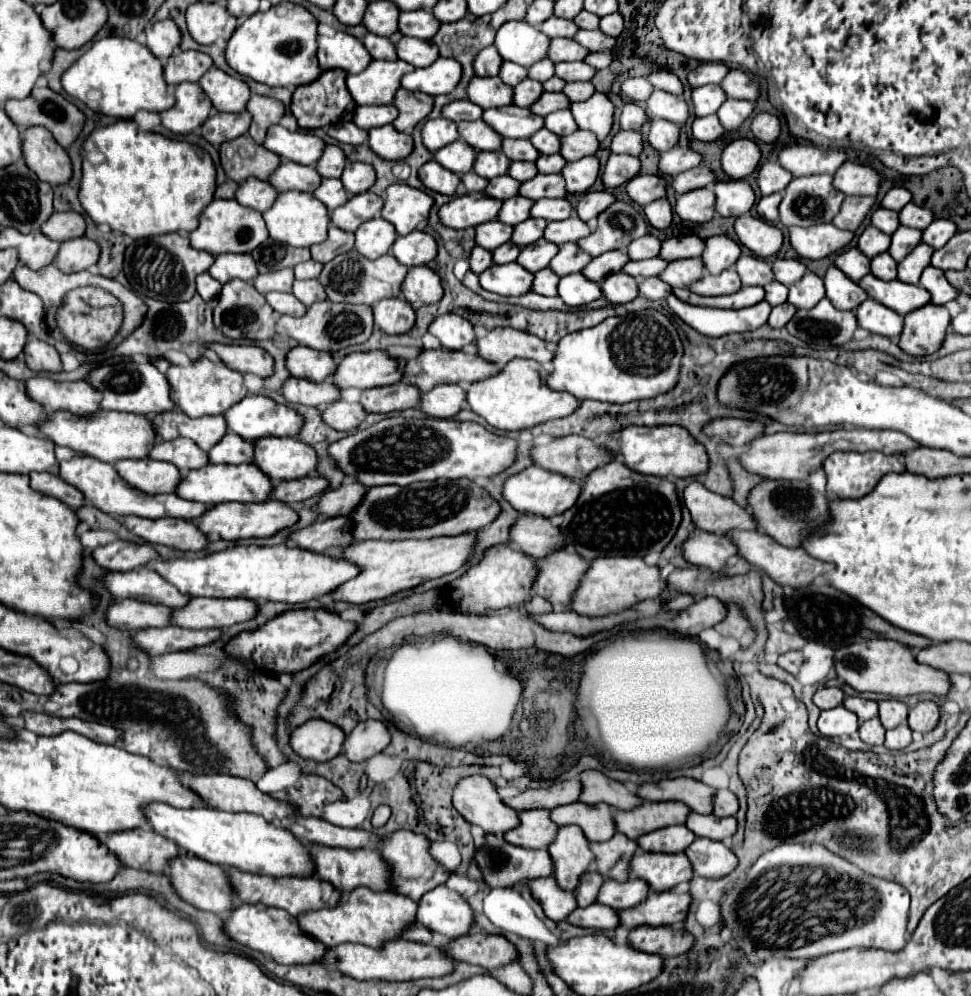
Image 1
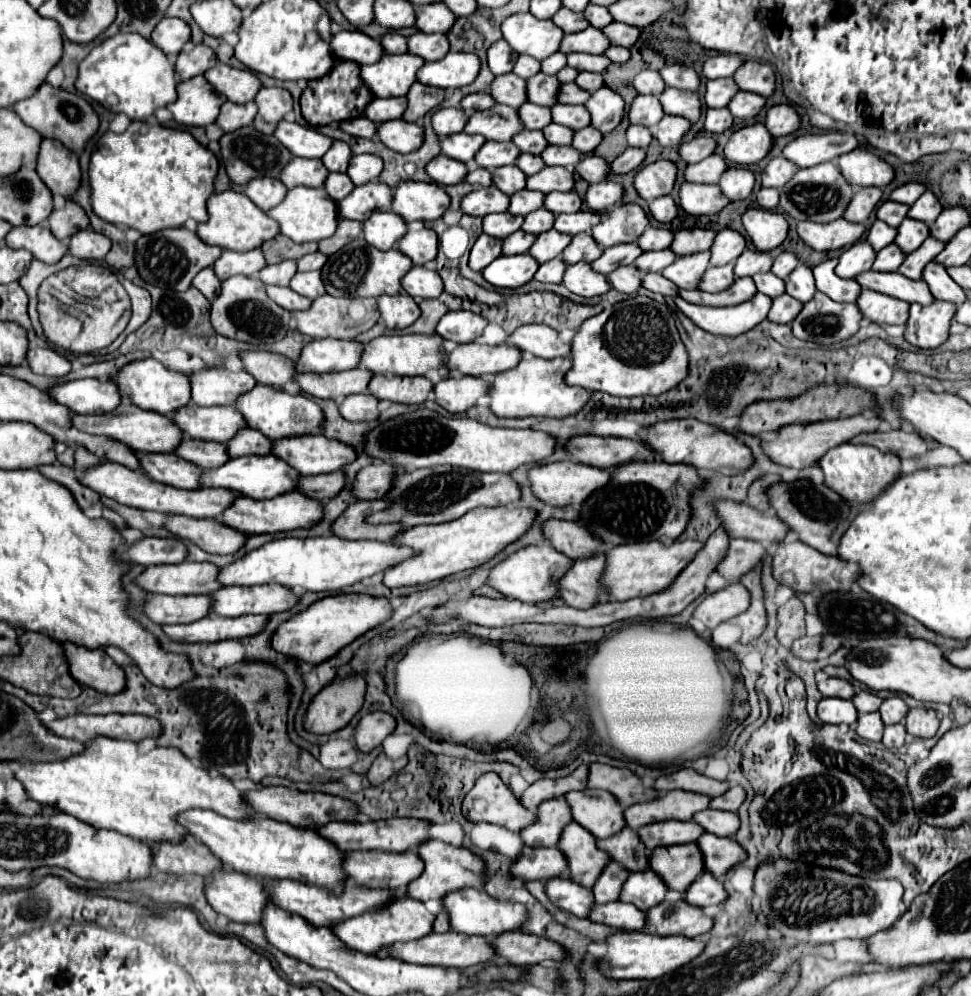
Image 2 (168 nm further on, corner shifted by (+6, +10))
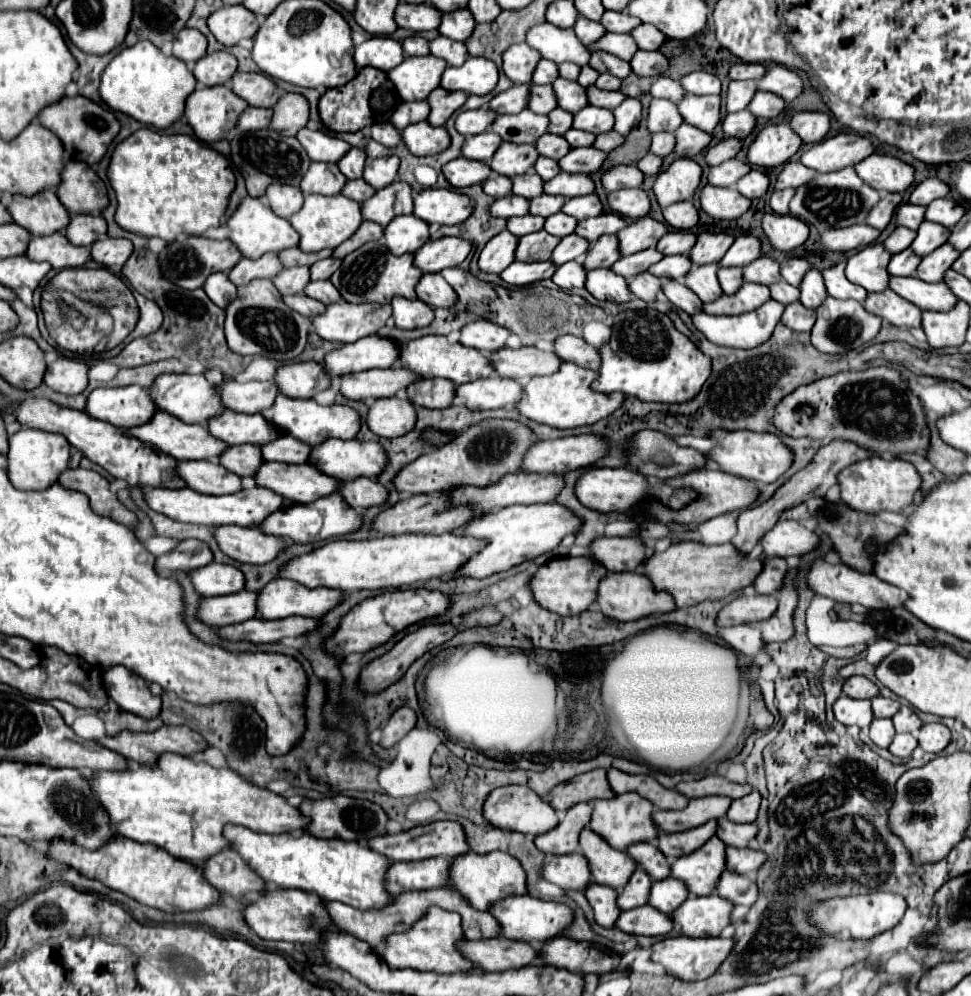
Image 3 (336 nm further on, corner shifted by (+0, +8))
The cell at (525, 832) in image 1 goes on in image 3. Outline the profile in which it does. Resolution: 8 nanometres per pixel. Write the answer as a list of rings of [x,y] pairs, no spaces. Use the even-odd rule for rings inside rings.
[[[577,803],[567,811],[563,821],[553,829],[547,831],[545,835],[535,837],[535,845],[543,853],[553,853],[553,855],[565,855],[565,853],[575,853],[579,849],[579,833],[589,825],[591,819],[591,803]]]

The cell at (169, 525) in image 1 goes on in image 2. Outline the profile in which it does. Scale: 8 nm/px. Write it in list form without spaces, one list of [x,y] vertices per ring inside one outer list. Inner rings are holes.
[[[169,515],[163,523],[163,529],[167,529],[171,535],[179,539],[187,539],[201,547],[207,553],[237,553],[239,547],[243,547],[247,535],[221,525],[217,519],[193,519],[185,515]]]

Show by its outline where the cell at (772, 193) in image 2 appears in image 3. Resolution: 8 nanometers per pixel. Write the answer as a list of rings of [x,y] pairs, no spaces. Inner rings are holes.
[[[795,189],[775,191],[775,193],[771,195],[771,201],[769,201],[771,209],[773,209],[775,213],[781,213],[781,215],[789,213],[789,201],[791,201],[791,197],[793,197],[793,195],[795,195]]]

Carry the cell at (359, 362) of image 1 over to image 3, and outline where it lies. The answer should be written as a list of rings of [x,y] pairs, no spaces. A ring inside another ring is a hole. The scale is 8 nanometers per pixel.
[[[427,335],[421,339],[409,341],[401,345],[401,349],[403,349],[401,351],[403,367],[419,373],[421,377],[443,377],[453,381],[455,385],[461,385],[461,383],[483,379],[483,377],[491,377],[495,373],[487,355],[483,355],[477,349],[469,349],[461,343],[451,343],[447,337],[441,337],[441,335]]]

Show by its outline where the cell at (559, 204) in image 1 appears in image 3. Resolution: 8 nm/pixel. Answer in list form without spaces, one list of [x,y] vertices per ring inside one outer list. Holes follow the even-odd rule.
[[[583,195],[583,197],[573,197],[567,199],[563,213],[575,217],[577,221],[589,219],[589,217],[597,217],[603,213],[603,203],[599,201],[597,195]]]

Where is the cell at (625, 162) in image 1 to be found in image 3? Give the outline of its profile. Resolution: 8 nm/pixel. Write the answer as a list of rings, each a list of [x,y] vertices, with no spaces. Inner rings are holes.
[[[649,153],[649,155],[645,155],[645,157],[639,161],[637,167],[639,167],[645,175],[657,175],[659,169],[661,169],[661,165],[663,165],[663,159],[661,159],[659,155]]]

